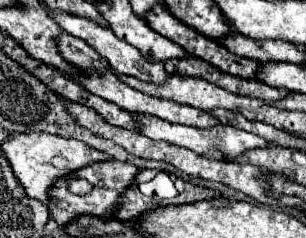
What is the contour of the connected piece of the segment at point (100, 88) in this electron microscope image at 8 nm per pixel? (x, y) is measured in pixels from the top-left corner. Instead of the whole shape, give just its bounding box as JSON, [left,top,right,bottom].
[58,32,220,128]

